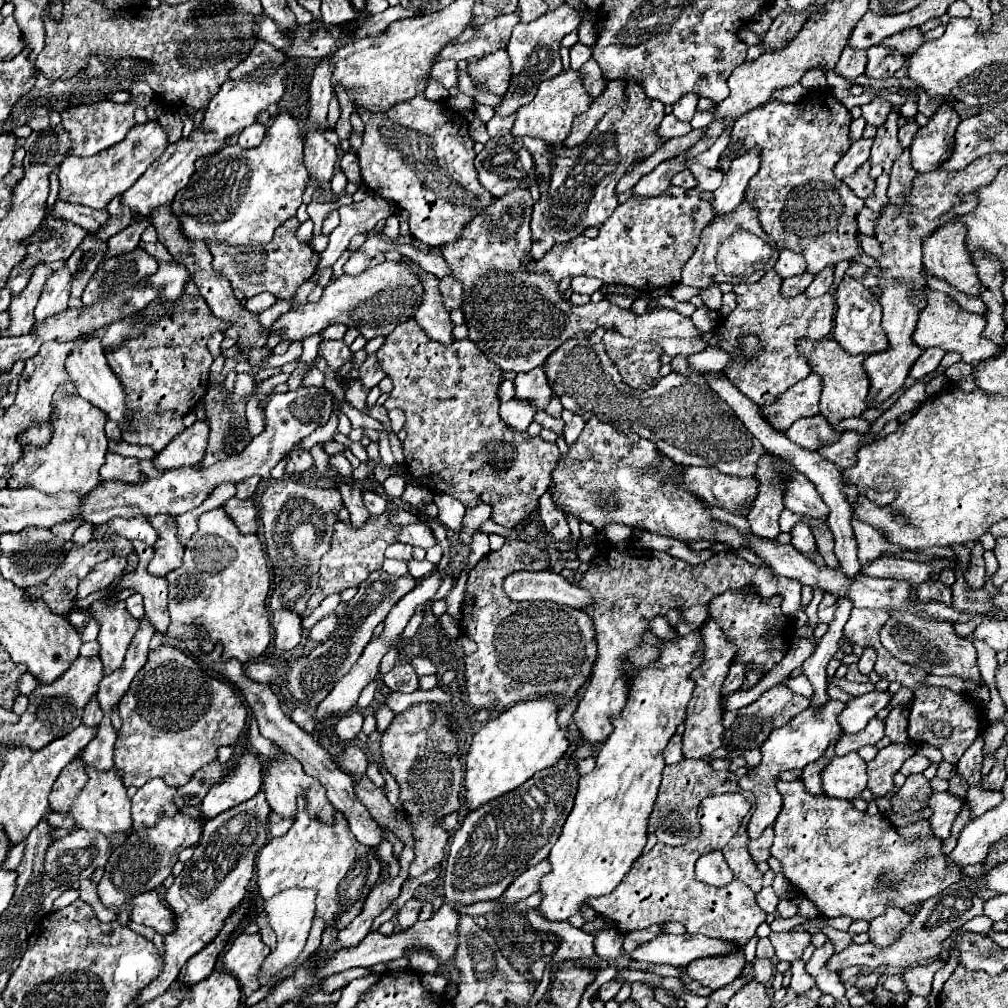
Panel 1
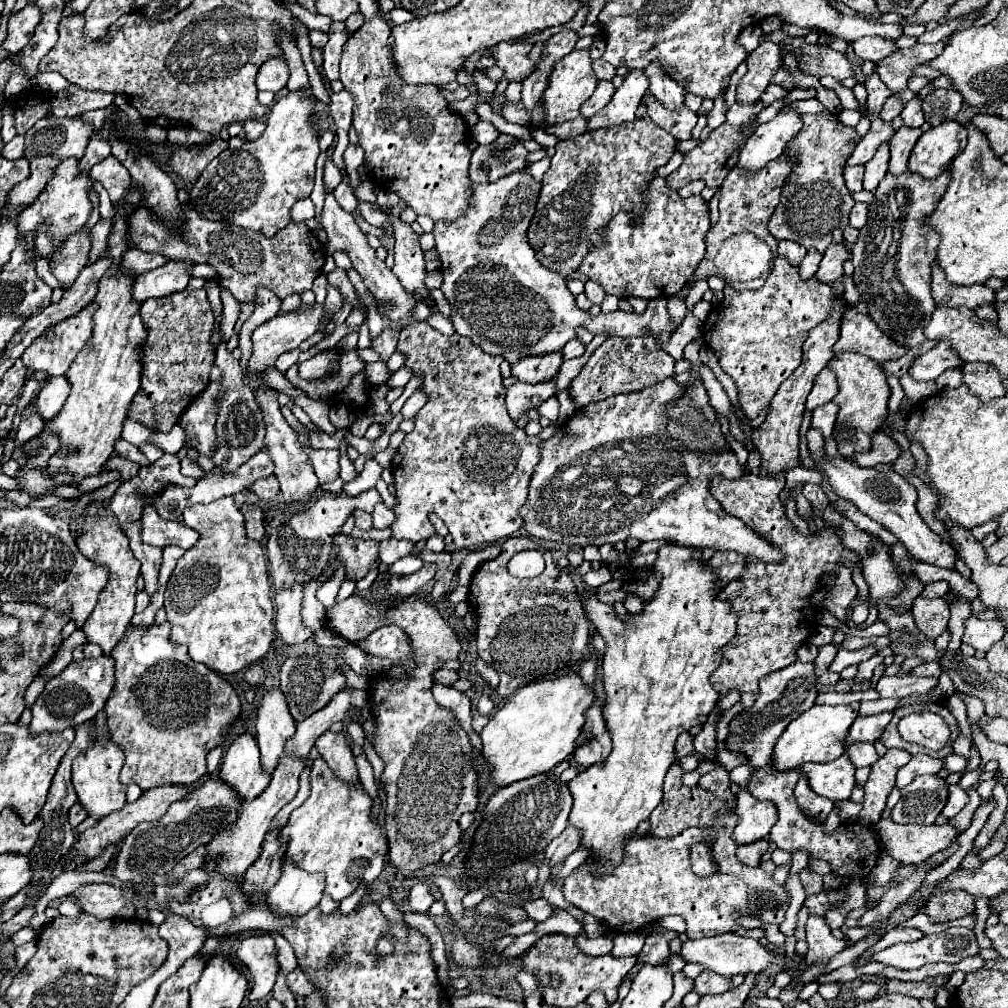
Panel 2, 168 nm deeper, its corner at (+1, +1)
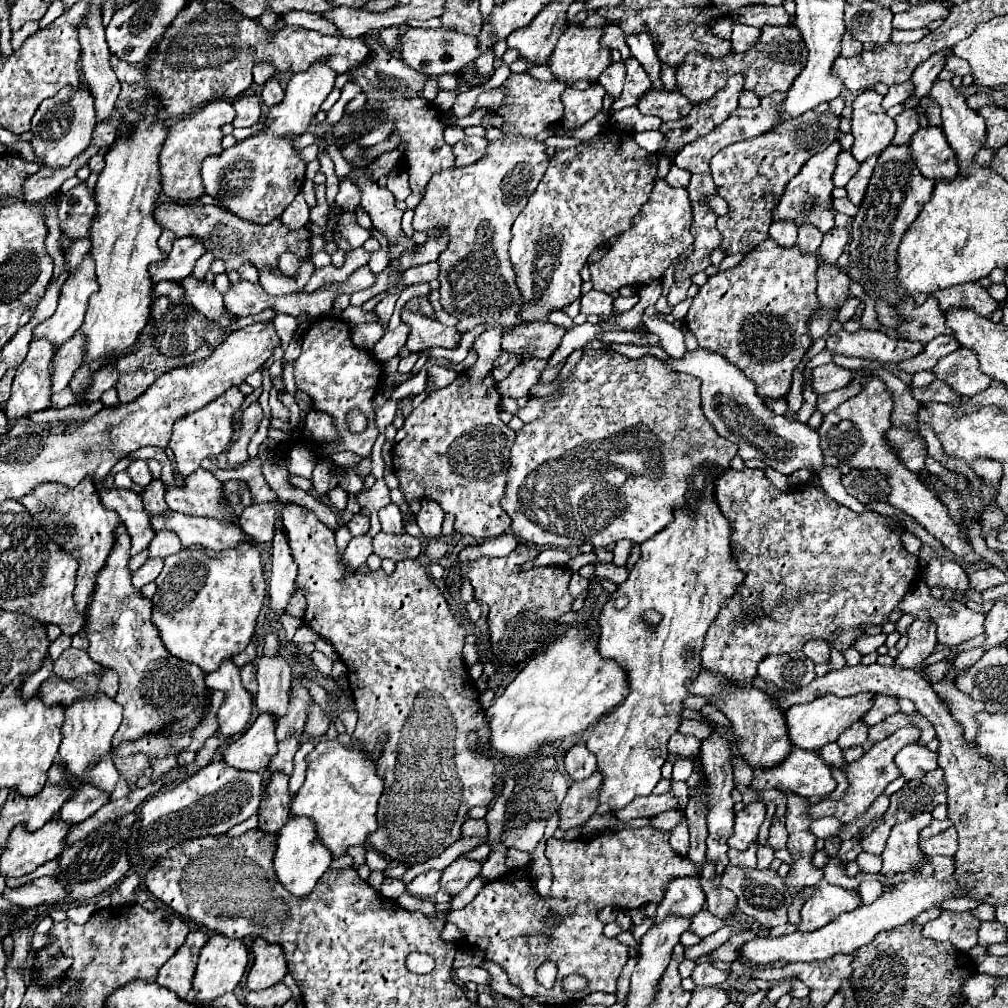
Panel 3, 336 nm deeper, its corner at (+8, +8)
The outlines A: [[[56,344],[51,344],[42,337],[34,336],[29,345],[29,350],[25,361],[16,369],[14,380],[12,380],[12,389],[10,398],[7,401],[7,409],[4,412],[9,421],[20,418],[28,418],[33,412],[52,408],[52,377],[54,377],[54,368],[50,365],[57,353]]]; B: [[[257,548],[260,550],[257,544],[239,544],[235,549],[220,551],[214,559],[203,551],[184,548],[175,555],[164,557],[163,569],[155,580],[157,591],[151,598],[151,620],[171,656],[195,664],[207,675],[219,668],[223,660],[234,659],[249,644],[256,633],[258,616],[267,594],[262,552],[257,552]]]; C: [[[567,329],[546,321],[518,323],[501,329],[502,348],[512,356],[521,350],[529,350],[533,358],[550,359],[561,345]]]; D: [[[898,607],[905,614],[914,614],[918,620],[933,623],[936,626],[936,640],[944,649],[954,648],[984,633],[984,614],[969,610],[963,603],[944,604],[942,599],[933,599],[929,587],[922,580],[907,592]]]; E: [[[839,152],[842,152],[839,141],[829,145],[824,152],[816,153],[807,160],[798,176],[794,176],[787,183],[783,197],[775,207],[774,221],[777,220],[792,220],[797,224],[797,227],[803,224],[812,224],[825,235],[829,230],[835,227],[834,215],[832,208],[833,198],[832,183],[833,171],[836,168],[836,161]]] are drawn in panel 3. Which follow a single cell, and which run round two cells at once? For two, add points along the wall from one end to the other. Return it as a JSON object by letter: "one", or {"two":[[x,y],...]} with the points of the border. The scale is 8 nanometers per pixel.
{"A":"one","B":"one","C":"one","D":"one","E":"one"}

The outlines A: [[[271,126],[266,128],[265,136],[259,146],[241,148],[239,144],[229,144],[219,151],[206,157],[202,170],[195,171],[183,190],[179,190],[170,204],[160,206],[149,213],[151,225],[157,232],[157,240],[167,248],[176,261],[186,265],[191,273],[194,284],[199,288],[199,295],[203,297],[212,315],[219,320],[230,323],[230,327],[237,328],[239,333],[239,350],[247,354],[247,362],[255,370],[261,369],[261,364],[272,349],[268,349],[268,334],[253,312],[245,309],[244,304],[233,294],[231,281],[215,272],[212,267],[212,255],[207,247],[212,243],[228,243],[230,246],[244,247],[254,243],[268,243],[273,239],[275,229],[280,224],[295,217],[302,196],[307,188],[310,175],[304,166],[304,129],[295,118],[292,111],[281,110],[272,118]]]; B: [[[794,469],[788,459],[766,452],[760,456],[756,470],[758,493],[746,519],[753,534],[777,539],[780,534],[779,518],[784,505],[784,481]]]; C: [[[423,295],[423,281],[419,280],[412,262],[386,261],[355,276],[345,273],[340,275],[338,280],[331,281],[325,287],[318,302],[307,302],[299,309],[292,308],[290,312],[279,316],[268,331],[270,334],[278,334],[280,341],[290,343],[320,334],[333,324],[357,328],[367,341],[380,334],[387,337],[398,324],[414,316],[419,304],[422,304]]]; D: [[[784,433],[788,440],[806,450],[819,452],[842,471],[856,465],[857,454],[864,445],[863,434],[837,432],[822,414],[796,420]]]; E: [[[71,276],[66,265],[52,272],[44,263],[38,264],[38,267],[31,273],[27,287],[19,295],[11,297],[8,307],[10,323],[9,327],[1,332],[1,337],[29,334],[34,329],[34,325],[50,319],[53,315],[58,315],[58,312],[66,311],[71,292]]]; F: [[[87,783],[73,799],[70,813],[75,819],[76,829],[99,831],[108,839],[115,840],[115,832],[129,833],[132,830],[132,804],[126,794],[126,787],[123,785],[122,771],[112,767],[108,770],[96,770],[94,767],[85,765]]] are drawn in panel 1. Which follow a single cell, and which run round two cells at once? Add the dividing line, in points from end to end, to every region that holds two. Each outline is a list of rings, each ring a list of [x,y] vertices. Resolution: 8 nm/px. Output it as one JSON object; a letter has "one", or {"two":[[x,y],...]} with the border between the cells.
{"A":{"two":[[170,204],[172,212],[179,221],[180,232],[189,241],[201,241],[207,245]]},"B":"one","C":"one","D":{"two":[[840,433],[835,440],[815,450]]},"E":{"two":[[52,272],[45,280],[33,310],[36,323]]},"F":"one"}

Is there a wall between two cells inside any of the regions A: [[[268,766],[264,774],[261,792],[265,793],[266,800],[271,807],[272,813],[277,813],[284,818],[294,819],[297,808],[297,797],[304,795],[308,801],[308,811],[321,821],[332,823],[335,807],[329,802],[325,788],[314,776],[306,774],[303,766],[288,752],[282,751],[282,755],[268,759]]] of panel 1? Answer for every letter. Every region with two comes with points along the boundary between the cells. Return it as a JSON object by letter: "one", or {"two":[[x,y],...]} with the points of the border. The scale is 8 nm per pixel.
{"A":"one"}

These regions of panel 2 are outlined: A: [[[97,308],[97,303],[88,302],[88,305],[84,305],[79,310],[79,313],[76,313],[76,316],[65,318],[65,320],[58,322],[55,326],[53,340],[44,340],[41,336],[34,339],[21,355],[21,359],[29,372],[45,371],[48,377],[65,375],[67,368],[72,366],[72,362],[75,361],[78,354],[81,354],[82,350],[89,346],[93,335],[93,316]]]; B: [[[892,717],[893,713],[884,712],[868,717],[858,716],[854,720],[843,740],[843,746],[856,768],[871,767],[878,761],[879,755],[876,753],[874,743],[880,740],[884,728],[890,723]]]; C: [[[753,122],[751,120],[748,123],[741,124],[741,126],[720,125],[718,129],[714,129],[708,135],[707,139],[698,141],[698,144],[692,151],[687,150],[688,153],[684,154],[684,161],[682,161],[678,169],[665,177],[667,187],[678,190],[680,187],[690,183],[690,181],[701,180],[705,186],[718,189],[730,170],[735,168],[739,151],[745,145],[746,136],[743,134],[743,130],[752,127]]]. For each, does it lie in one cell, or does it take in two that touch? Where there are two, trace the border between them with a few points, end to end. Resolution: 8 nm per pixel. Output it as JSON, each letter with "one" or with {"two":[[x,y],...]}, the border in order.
{"A":"one","B":{"two":[[873,744],[865,741],[854,742],[845,750]]},"C":"one"}

